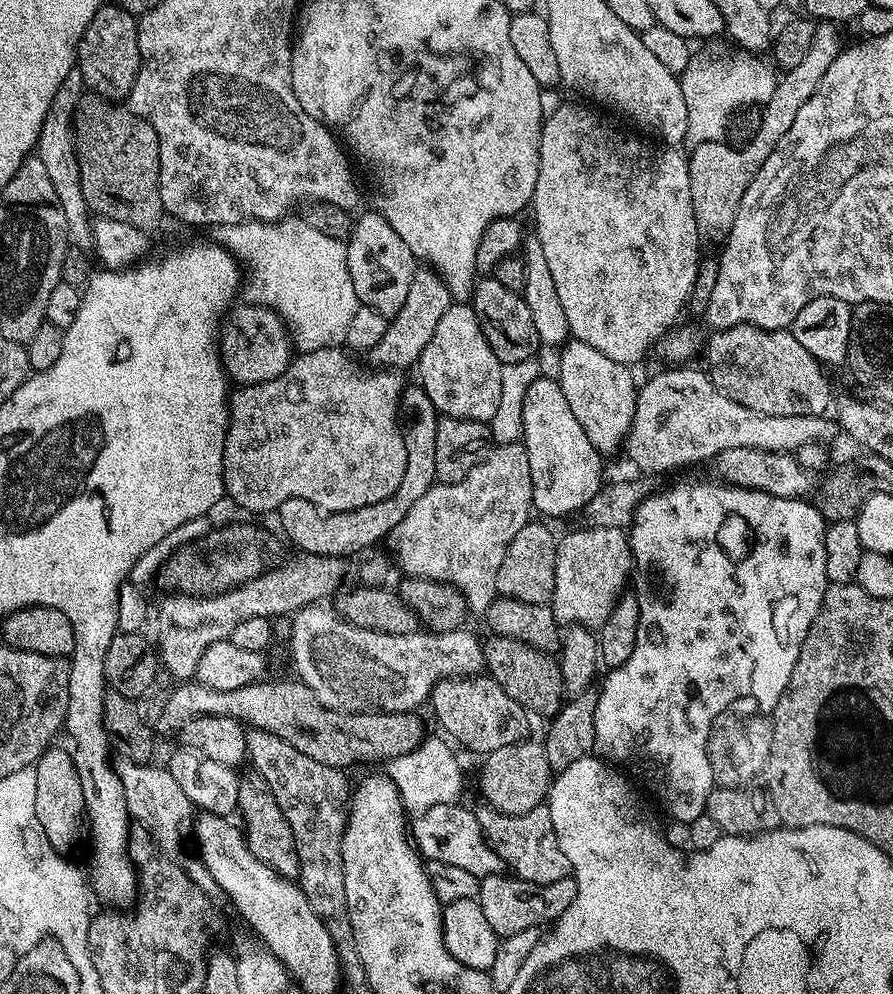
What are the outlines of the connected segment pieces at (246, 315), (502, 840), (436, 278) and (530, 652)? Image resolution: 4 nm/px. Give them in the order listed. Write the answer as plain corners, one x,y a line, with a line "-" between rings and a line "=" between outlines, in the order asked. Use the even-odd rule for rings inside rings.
244,302
241,308
233,307
222,324
222,359
224,371
237,385
261,384
278,378
294,359
288,325
263,303
=
487,806
481,809
476,812
476,817
482,826
484,837
517,880
525,880
531,884
549,884
569,879
570,865
554,834
554,822
547,806
530,810
525,816
507,816
=
427,266
417,267
410,282
410,294
402,310
398,310
398,314
389,319
386,334
382,334
382,342
372,348
371,363
380,370
405,370
411,364
413,367
419,361
422,350
426,350
426,345
430,343
430,337
434,335
442,314
450,310
452,303
454,301
450,290
439,274
=
491,635
484,645
485,669
502,690
518,702
530,714
542,714
545,718
556,715
563,707
566,693
561,682
559,661
549,653
538,651
537,648
518,642
509,636

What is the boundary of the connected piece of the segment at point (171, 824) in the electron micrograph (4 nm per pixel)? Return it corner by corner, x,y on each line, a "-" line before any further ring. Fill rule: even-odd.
124,760
117,765
117,772
122,782
123,793
126,794
129,817
147,829
159,845
162,843
172,846
176,842
176,837
189,837
193,833
196,809
179,788
178,782
167,767
154,765

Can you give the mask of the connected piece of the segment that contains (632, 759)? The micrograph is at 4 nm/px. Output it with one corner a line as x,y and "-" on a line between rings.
719,479
680,480
669,488
653,491
651,496
641,500
632,522
627,529
628,541
632,547
631,587
638,602
638,638
634,642
634,652
622,666
607,673
604,685
598,688
598,706
594,710
594,752
601,760
623,770
637,785
641,784
666,811
673,821
691,824
699,815
706,812
708,799
714,787
714,769
708,757
708,735
717,719
739,696
752,696
759,711
771,714
778,706
790,674
798,662
802,642
808,636
810,626
824,601
824,592
828,589
826,578
826,546
824,529
826,521
817,510
815,503
804,498
774,498
765,492
736,488

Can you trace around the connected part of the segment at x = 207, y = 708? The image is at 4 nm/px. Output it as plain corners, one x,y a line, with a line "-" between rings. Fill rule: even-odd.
299,679
280,680
277,684
261,682
242,686
238,690
214,690
204,684
180,682
168,696
160,717
154,720
157,733
179,733
186,722
199,716
225,716
245,726
261,728
264,732
290,742
294,750
302,750
322,766
348,770
355,760
376,764
379,760
391,762
402,754
410,754
425,739
426,731
420,725
415,711
410,712
339,712
327,708

